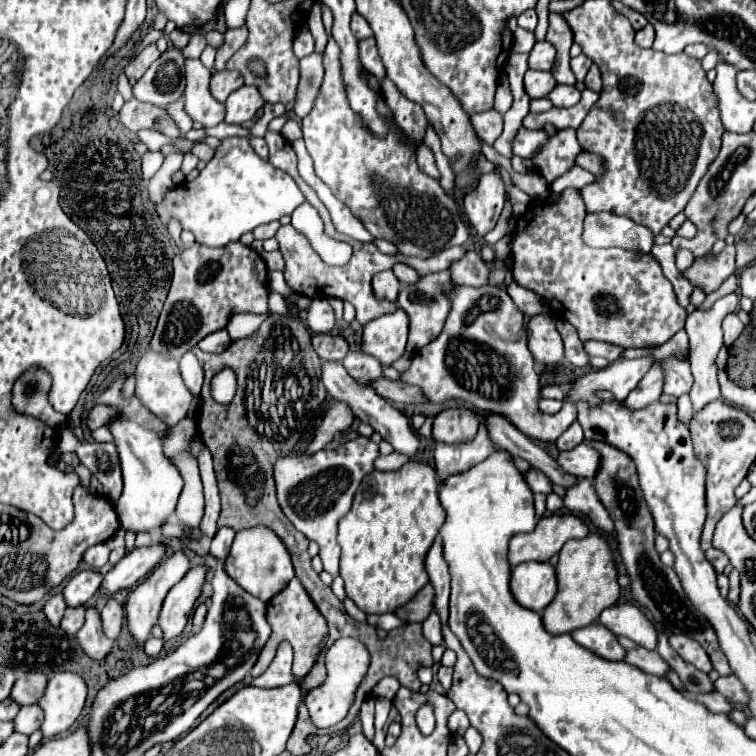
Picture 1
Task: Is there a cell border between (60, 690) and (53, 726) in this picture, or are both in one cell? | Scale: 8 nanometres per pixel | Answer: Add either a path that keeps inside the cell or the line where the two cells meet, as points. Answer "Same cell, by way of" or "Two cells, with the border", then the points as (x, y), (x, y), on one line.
Same cell, by way of (64, 703), (53, 724)

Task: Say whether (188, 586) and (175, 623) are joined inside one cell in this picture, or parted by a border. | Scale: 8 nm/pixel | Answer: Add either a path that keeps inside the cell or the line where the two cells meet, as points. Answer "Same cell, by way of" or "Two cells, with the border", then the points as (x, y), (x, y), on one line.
Same cell, by way of (182, 605)

